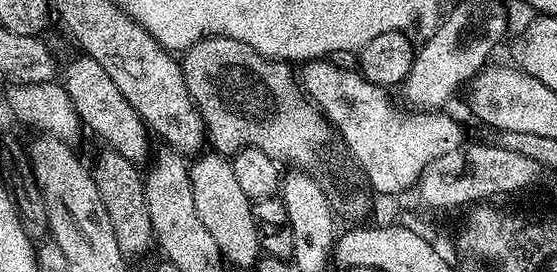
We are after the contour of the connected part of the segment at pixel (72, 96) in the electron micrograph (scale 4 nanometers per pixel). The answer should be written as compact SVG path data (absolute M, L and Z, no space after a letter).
M78 54L78 57L65 68L66 65L61 69L60 83L68 94L72 106L82 122L83 129L87 133L95 132L103 140L101 143L105 147L111 148L116 154L130 160L134 165L141 165L141 160L145 161L152 152L151 133L127 98L121 94L116 83L112 82L112 78L108 76L104 67L90 56Z

